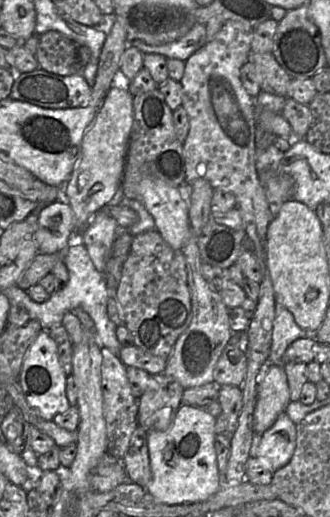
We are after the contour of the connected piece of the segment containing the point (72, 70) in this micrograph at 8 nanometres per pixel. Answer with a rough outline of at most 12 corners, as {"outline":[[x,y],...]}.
{"outline":[[59,31],[40,34],[39,67],[81,74],[76,42]]}

